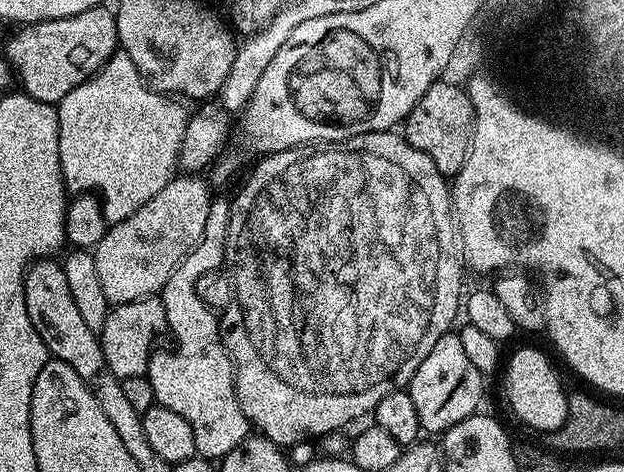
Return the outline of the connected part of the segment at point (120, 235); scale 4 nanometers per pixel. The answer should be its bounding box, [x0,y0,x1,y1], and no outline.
[93,176,210,305]

